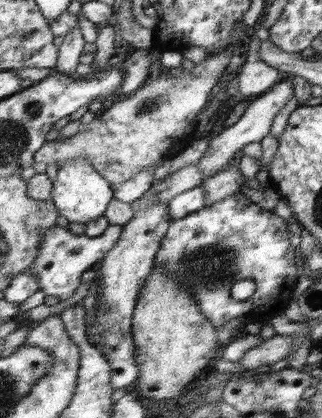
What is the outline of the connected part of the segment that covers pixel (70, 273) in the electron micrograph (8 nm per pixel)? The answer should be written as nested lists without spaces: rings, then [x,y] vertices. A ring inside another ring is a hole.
[[[110,224],[98,237],[84,234],[74,234],[70,230],[59,225],[44,231],[42,243],[40,243],[40,253],[36,255],[36,261],[24,272],[30,272],[38,276],[40,290],[45,295],[54,295],[60,300],[70,299],[74,291],[80,287],[87,276],[90,276],[94,264],[100,262],[103,257],[118,243],[118,238],[122,233],[124,225]]]

